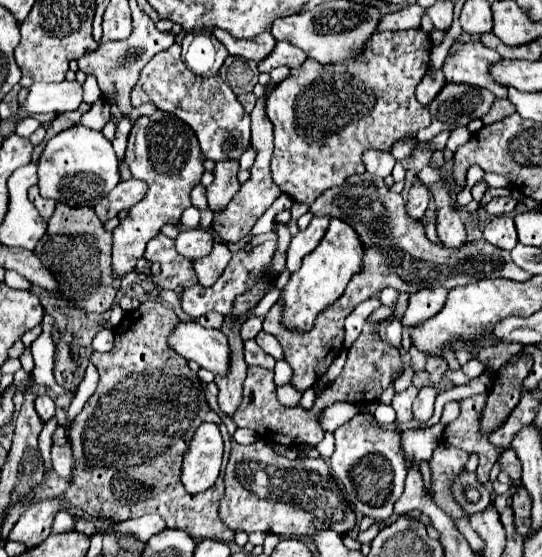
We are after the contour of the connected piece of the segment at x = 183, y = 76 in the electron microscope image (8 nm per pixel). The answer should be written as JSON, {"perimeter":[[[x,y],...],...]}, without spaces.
{"perimeter":[[[180,44],[152,56],[140,72],[140,78],[132,88],[132,106],[142,106],[146,102],[164,112],[172,112],[190,124],[198,136],[202,154],[214,162],[240,160],[250,146],[250,114],[242,108],[232,88],[222,82],[220,76],[200,78],[192,74],[180,60]]]}

